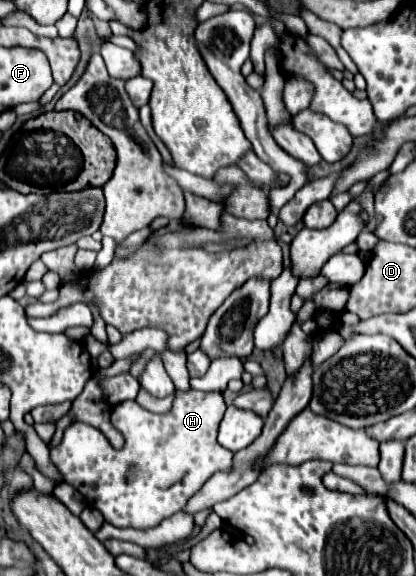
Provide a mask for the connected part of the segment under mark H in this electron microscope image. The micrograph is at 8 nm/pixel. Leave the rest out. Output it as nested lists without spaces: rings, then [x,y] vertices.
[[[178,390],[174,394],[174,402],[170,412],[154,414],[144,410],[134,400],[120,402],[110,412],[112,426],[124,436],[124,448],[116,450],[108,442],[102,430],[96,430],[90,424],[76,422],[70,424],[58,446],[50,448],[50,460],[58,466],[64,476],[64,482],[74,486],[84,502],[102,512],[104,520],[118,528],[152,528],[160,524],[164,518],[180,512],[184,502],[192,494],[196,494],[204,482],[210,480],[216,472],[228,472],[234,466],[234,452],[226,450],[216,442],[218,424],[227,409],[222,392],[200,392],[200,390]]]

